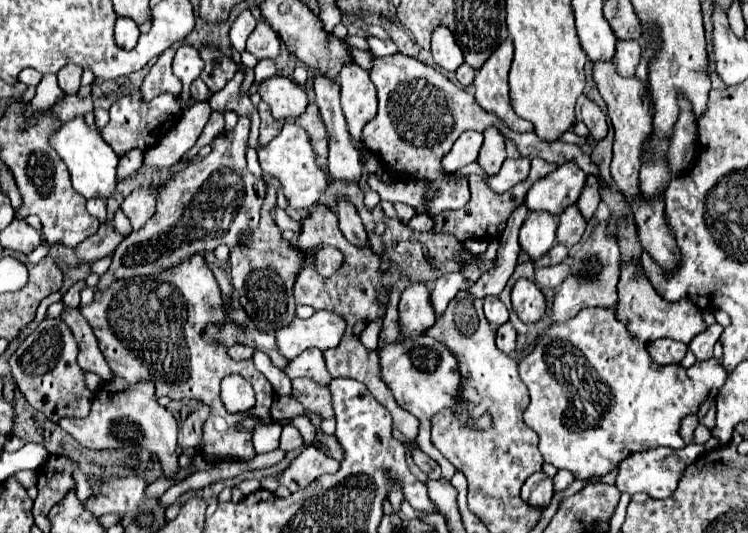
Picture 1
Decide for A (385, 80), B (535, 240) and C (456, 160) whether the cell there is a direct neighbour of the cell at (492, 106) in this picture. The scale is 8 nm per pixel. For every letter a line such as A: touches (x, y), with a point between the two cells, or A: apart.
A: touches (498, 116)
B: apart
C: apart

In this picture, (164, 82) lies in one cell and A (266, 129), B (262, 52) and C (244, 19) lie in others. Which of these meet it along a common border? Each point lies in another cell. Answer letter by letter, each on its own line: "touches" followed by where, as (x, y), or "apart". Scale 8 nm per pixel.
A: apart
B: apart
C: apart

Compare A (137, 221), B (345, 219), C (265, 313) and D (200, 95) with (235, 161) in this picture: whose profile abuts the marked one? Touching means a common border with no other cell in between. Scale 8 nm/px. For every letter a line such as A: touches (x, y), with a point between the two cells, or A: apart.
A: touches (151, 217)
B: apart
C: touches (260, 210)
D: apart

